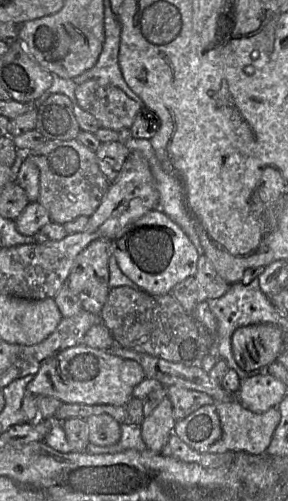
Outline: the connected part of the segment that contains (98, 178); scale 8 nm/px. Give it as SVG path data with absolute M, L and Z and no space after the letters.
M76 139L47 141L25 156L39 169L39 203L47 210L51 222L64 225L73 219L91 217L101 204L111 183L100 170L96 155Z

